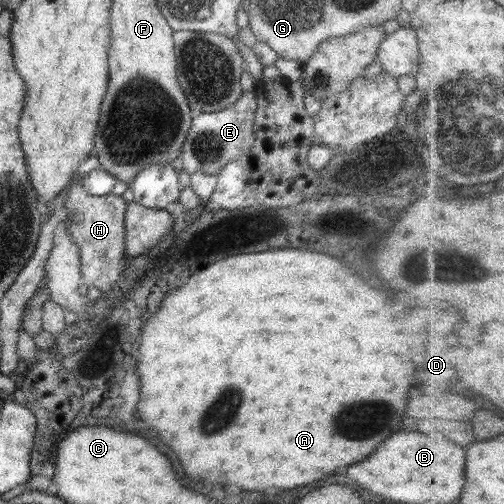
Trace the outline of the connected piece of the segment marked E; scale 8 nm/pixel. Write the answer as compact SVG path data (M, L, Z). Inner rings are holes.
M243 91L240 98L224 110L194 116L190 134L182 147L183 169L190 175L198 171L214 175L226 164L246 155L254 143L254 117L257 108L255 91Z

